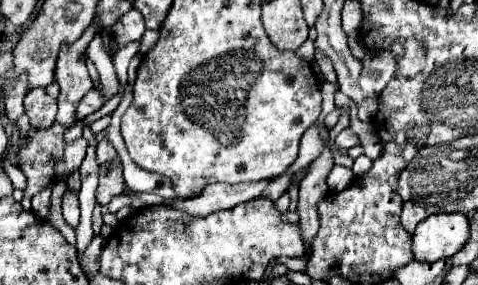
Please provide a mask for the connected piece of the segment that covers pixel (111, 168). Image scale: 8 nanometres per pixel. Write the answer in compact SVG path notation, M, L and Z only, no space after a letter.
M113 157L111 161L99 165L99 187L97 187L97 201L107 205L111 197L121 195L125 189L123 181L123 165L119 157Z

